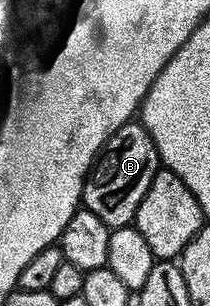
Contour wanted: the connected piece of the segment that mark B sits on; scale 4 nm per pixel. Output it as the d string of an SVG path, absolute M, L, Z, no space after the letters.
M129 121L121 125L104 145L88 180L84 182L83 206L98 213L110 228L126 227L135 220L138 205L150 189L150 181L162 169L160 154L143 123Z

